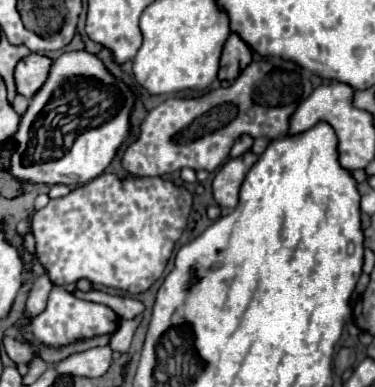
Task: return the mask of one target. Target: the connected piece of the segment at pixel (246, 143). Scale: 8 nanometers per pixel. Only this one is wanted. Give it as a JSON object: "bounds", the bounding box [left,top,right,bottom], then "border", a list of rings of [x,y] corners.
{"bounds":[230,136,252,158],"border":[[[240,136],[236,142],[234,142],[234,146],[232,146],[232,150],[230,150],[230,158],[238,158],[238,156],[242,156],[244,152],[248,152],[250,150],[250,146],[252,146],[252,138],[250,136]]]}

